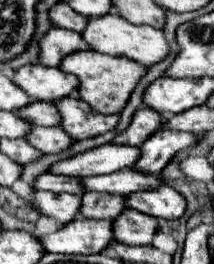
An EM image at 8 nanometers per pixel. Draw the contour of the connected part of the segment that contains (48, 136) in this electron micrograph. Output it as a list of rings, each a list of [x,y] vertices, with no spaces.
[[[36,126],[32,130],[32,134],[26,138],[32,146],[36,146],[38,150],[42,150],[44,154],[60,154],[64,150],[68,150],[76,140],[66,134],[60,126],[56,128],[42,128],[42,126]]]

